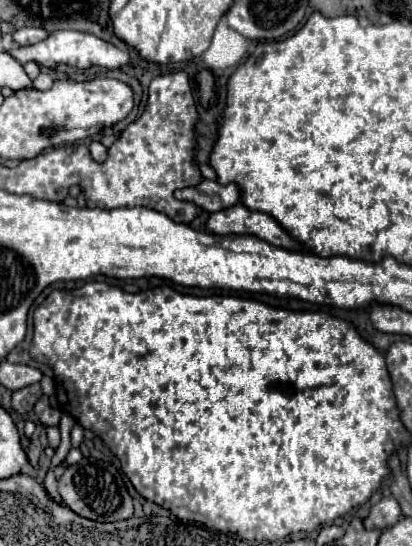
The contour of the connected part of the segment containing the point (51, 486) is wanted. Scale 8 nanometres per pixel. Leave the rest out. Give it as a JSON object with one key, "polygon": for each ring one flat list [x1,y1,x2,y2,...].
{"polygon":[[54,467,48,469,46,479,44,479,44,487,46,487,46,493,50,495,50,499,62,505,62,497,60,497,60,493,58,493,58,479,56,479,56,475,54,475]]}

